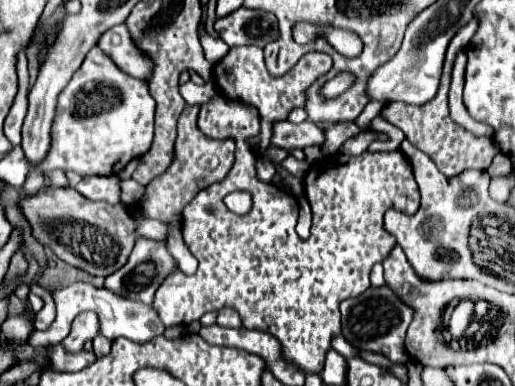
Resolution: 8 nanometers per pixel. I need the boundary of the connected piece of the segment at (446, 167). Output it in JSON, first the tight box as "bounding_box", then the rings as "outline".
{"bounding_box":[383,16,499,176],"outline":[[[475,16],[467,26],[463,26],[451,40],[449,48],[447,48],[447,56],[445,56],[445,66],[443,66],[443,76],[441,76],[441,86],[439,86],[439,92],[437,96],[423,104],[423,106],[411,106],[411,104],[401,104],[401,102],[393,102],[393,104],[387,104],[383,108],[383,116],[395,124],[397,128],[401,128],[405,132],[405,136],[419,148],[423,150],[425,154],[431,156],[431,160],[437,164],[437,168],[445,174],[445,176],[457,176],[465,170],[487,170],[493,156],[499,152],[497,144],[493,138],[477,138],[473,136],[469,130],[461,128],[459,124],[455,124],[449,116],[449,110],[445,110],[445,104],[447,104],[447,92],[449,92],[449,82],[451,82],[451,70],[453,70],[453,62],[455,62],[455,56],[459,50],[463,50],[469,40],[473,38],[473,34],[477,32],[477,24],[479,24],[479,16]]]}

